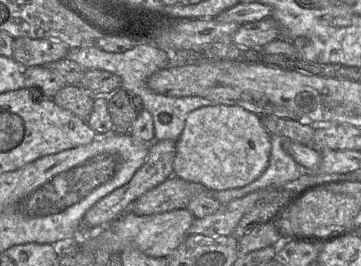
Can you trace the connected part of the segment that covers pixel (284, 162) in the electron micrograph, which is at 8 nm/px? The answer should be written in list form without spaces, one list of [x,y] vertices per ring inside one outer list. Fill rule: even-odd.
[[[271,136],[269,164],[258,179],[241,188],[212,192],[213,197],[225,204],[259,190],[285,187],[298,180],[305,171],[285,152],[283,138],[285,137]]]

